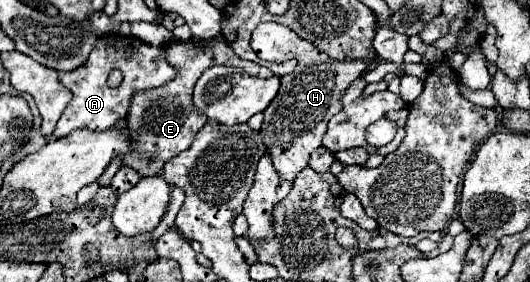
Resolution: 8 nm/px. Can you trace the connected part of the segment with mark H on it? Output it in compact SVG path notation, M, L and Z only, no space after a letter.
M260 23L252 33L252 49L259 58L269 62L298 59L292 75L280 77L282 85L274 101L264 111L260 135L272 157L280 179L294 181L296 175L308 165L312 151L322 145L328 121L340 111L342 97L348 85L366 71L364 61L334 61L312 43L300 39L292 29L278 23Z

